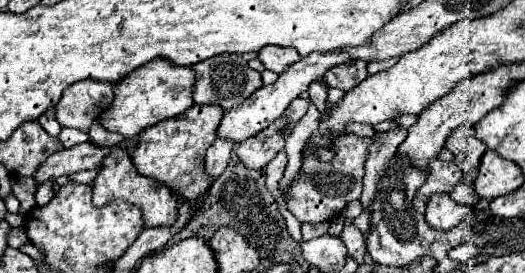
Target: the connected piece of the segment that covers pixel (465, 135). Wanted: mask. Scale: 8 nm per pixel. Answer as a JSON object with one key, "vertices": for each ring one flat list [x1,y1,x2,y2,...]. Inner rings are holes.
{"vertices":[[456,127,456,131,452,131,452,135,446,141,446,147,450,147,450,151,456,153,456,159,466,161,470,167,478,167,480,165,480,155,485,153,486,145,478,143,478,139,474,137,474,129,472,127]]}

